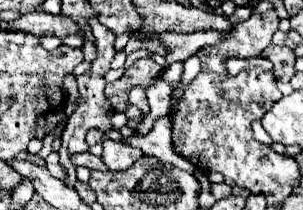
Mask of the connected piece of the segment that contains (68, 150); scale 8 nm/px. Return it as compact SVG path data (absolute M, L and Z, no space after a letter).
M92 20L90 26L92 26L92 34L94 34L94 38L96 38L98 58L92 62L92 68L90 68L86 74L78 76L78 90L80 90L80 100L78 100L78 102L80 102L80 104L78 104L76 112L68 118L66 130L64 130L64 134L62 134L62 148L60 148L60 164L62 164L62 168L66 170L66 180L64 180L64 184L66 184L68 188L74 188L74 184L76 184L76 166L72 166L70 156L76 154L76 152L88 150L88 144L86 144L86 140L84 140L86 132L88 132L90 128L100 128L102 132L110 132L110 130L112 130L110 118L112 118L114 110L112 110L112 106L108 106L108 100L104 98L104 86L106 86L104 74L110 70L110 62L112 62L112 58L114 58L114 38L116 38L116 36L114 36L114 32L108 32L104 26L100 26L98 20Z

